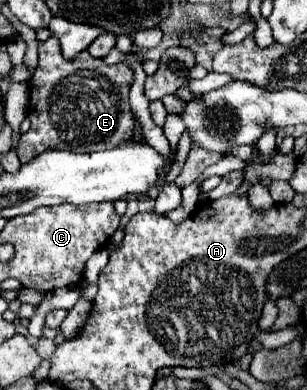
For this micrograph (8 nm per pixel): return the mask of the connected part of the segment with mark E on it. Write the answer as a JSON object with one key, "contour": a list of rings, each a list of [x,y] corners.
{"contour":[[[52,36],[46,42],[40,42],[38,47],[38,65],[32,75],[30,84],[30,96],[34,102],[38,102],[38,118],[32,120],[32,128],[22,134],[20,146],[18,146],[18,158],[22,164],[28,164],[32,158],[36,158],[40,152],[48,148],[62,148],[72,152],[98,152],[116,148],[118,144],[130,140],[134,136],[134,114],[130,110],[128,92],[134,80],[134,72],[128,64],[114,64],[108,66],[100,58],[92,58],[86,50],[80,52],[76,60],[66,60],[60,54],[58,40]]]}

